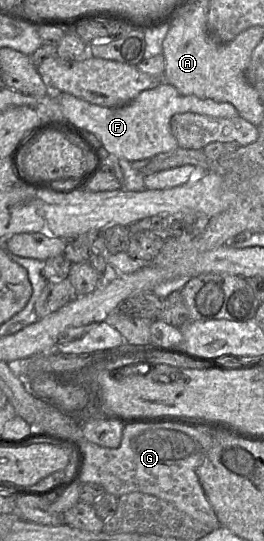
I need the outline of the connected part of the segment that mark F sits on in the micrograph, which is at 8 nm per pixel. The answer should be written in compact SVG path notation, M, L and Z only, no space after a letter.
M167 82L141 92L134 100L121 107L102 107L68 93L53 93L61 105L65 119L101 143L108 154L131 163L152 159L161 153L178 148L177 140L169 127L169 119L175 114L191 112L219 118L239 115L236 108L228 102L183 95Z

